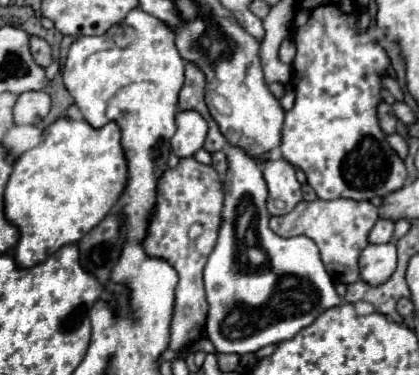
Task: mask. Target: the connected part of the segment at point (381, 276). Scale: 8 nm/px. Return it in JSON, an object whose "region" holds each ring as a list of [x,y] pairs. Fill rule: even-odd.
{"region":[[[395,242],[387,244],[369,244],[359,260],[361,280],[367,284],[383,284],[391,278],[397,268],[397,246]]]}

